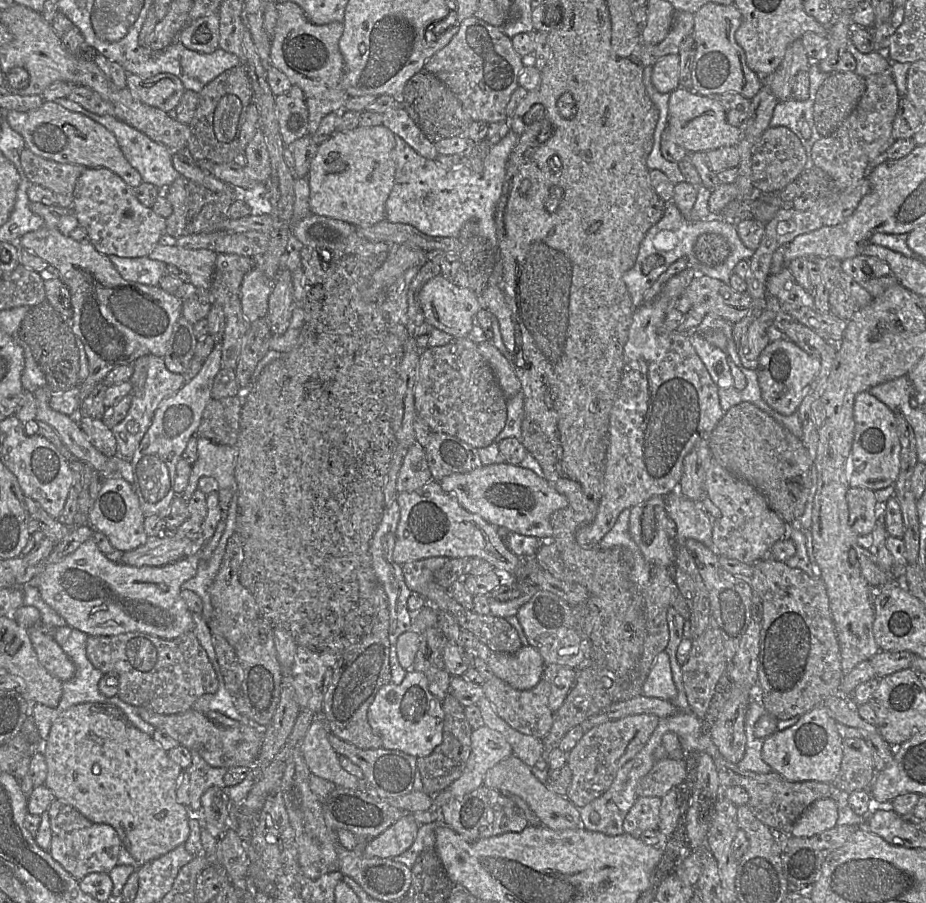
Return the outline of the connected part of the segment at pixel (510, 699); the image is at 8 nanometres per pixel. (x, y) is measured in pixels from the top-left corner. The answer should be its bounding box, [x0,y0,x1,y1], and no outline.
[482,677,554,740]

